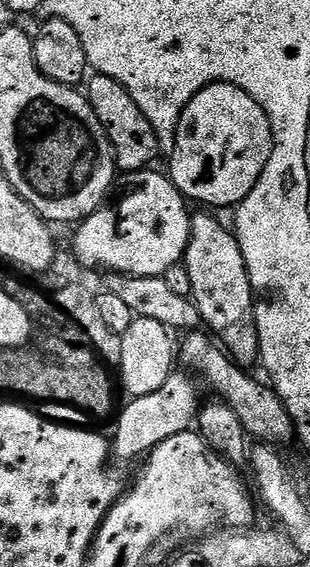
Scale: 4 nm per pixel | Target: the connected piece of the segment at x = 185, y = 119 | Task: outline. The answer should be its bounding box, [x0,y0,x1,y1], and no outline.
[170,83,272,209]

